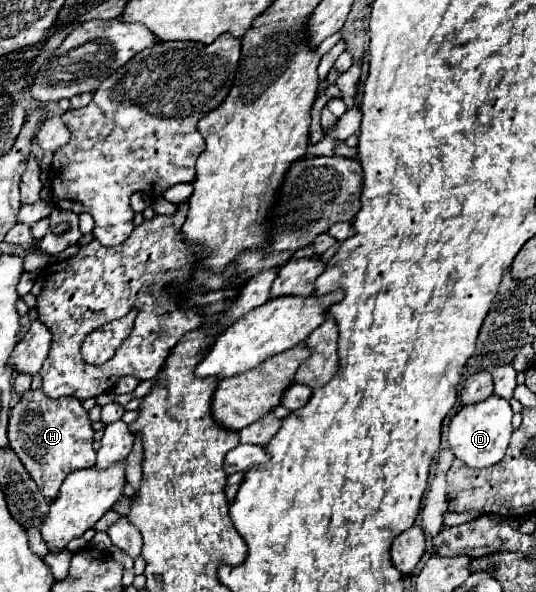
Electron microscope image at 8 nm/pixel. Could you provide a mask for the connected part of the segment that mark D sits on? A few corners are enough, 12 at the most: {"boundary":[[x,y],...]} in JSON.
{"boundary":[[489,396],[463,406],[447,442],[471,468],[505,456],[513,410]]}

